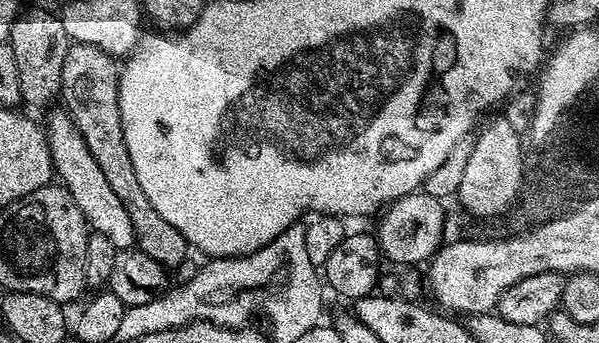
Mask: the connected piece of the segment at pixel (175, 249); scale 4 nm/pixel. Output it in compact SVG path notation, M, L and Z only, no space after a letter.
M88 43L71 44L64 61L61 100L66 100L65 112L70 114L74 126L84 135L84 143L88 143L88 151L100 171L108 178L112 191L124 203L129 218L132 219L136 248L144 251L144 255L152 255L156 263L160 263L168 271L174 271L177 265L186 261L188 246L184 235L172 227L152 207L148 195L144 195L144 187L140 187L140 179L136 179L136 167L132 167L132 159L128 155L128 147L124 143L124 131L120 119L120 99L118 98L118 74L120 65L115 58L108 56L100 47L92 47Z

